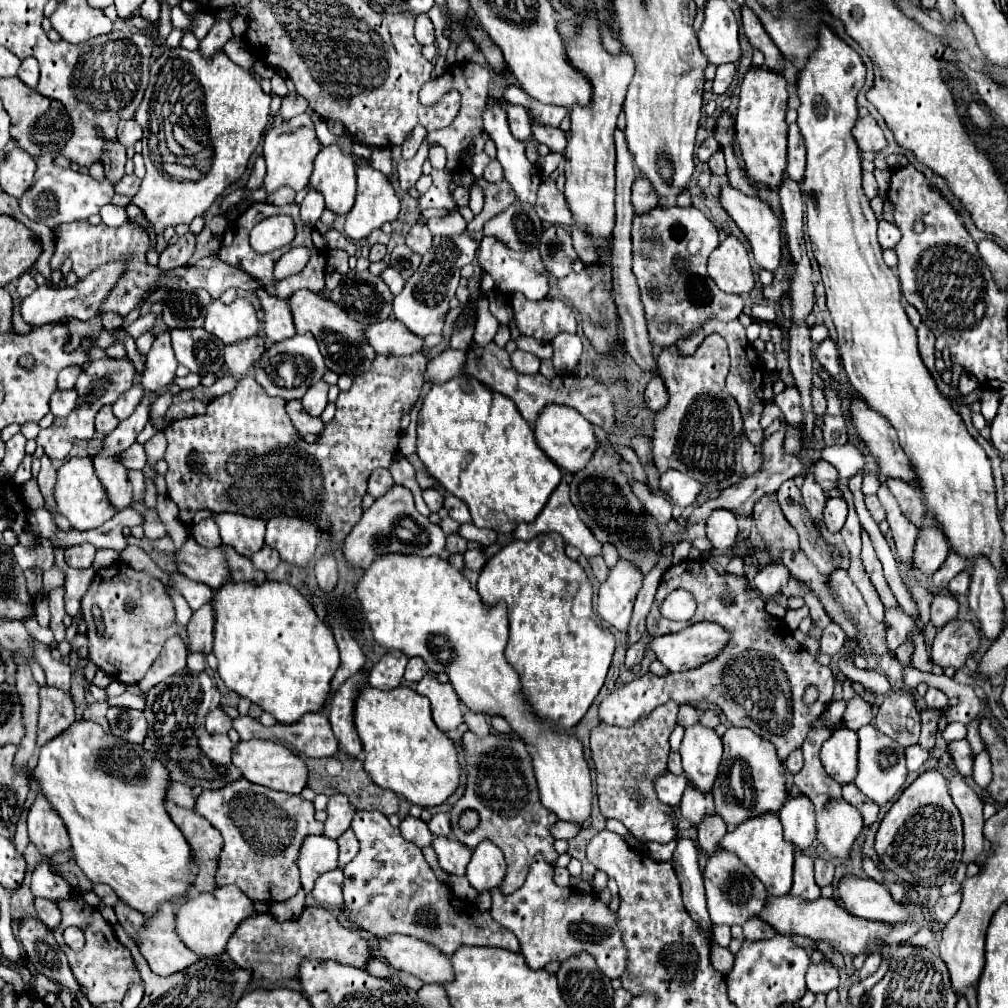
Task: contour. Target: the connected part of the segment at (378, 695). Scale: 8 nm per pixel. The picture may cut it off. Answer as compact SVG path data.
M365 682L355 698L355 728L365 750L365 772L369 778L417 806L445 802L459 784L459 764L453 740L437 730L429 700L407 686L379 690Z

